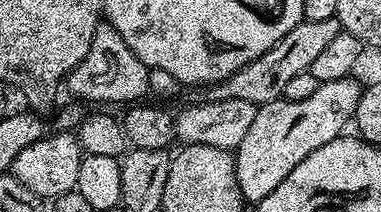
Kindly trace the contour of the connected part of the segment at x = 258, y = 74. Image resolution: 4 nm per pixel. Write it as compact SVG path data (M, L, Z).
M324 16L321 20L302 19L300 24L287 34L283 34L283 38L279 38L279 42L275 42L275 46L271 46L267 54L259 54L259 58L247 62L247 66L243 66L227 79L208 85L204 89L204 99L243 98L243 102L251 102L258 106L280 100L289 79L295 78L295 74L308 72L311 62L315 62L320 52L331 43L331 38L335 38L335 34L339 34L342 30L341 21L336 16Z

